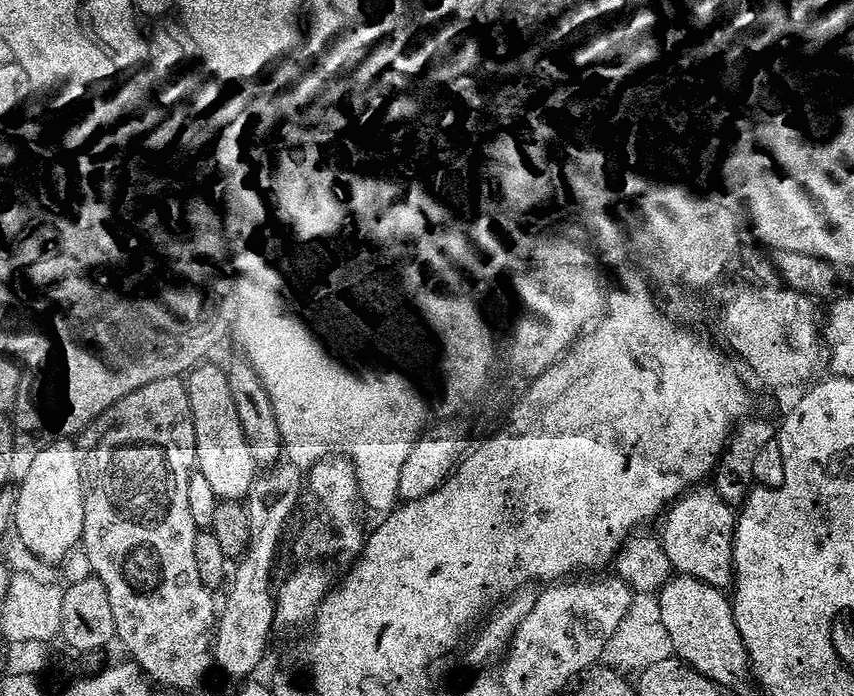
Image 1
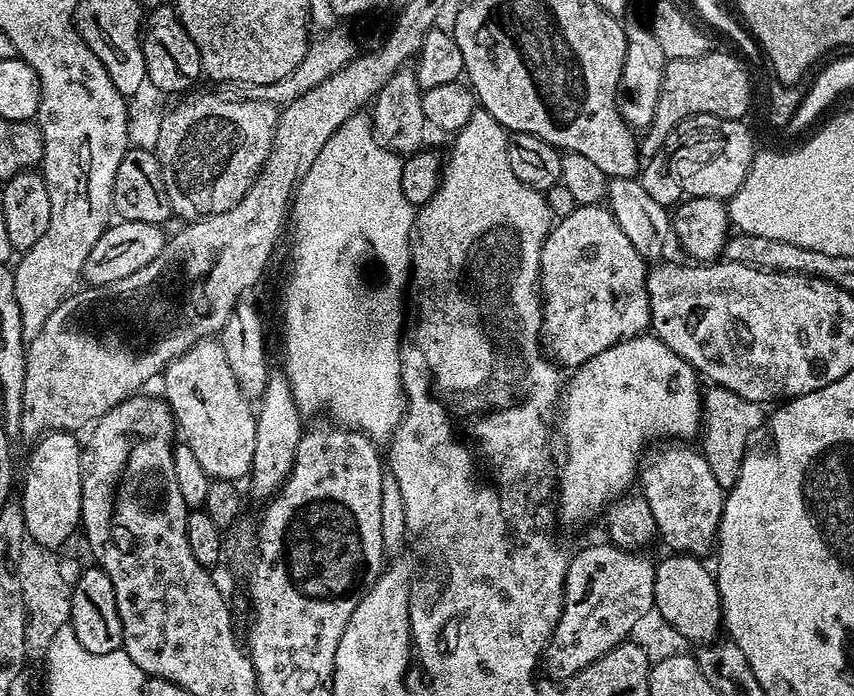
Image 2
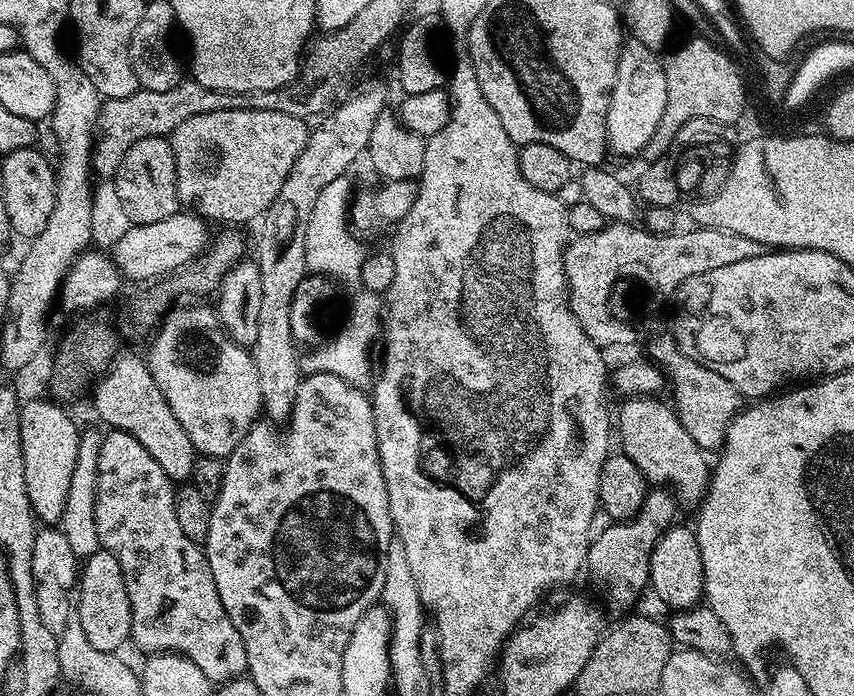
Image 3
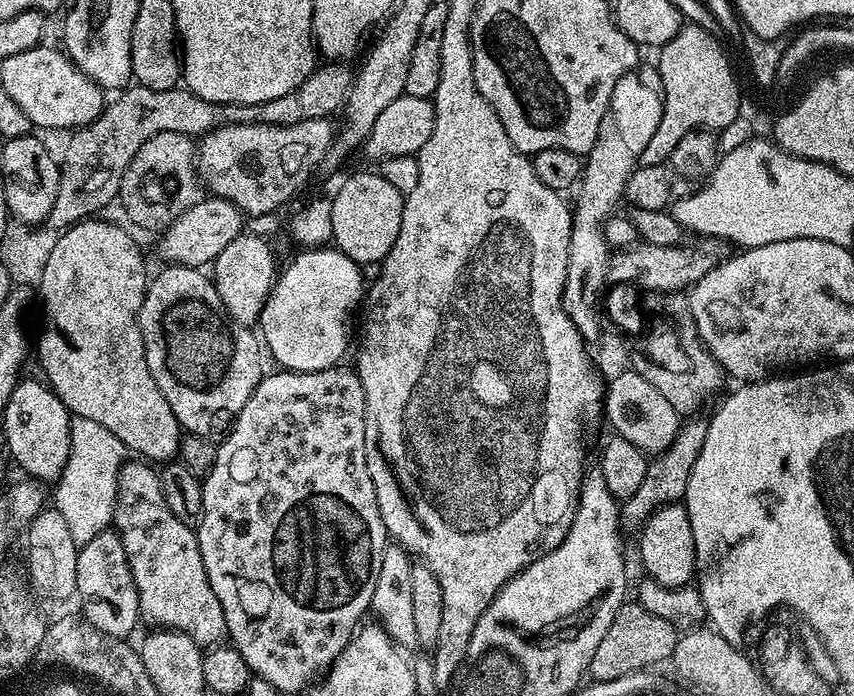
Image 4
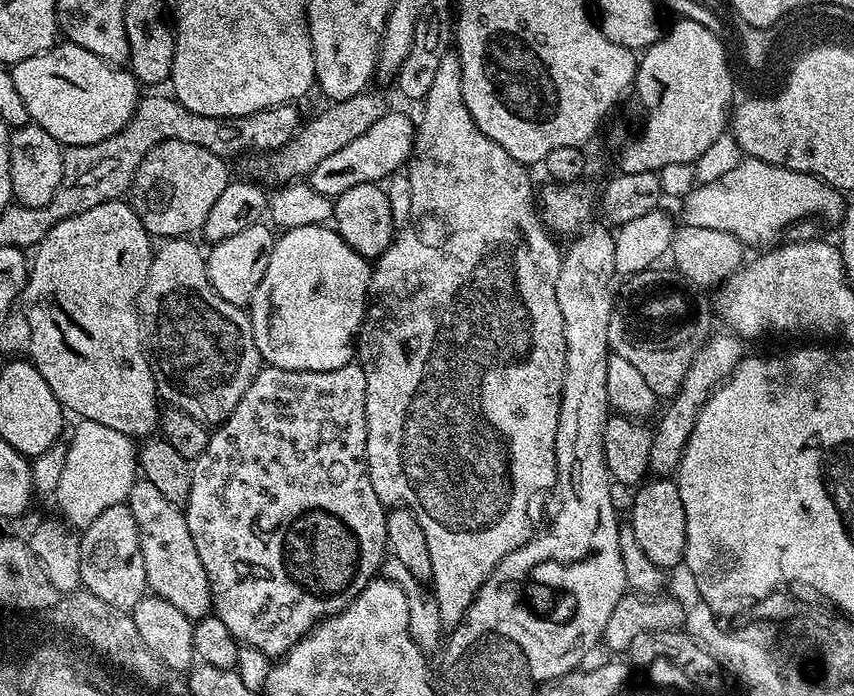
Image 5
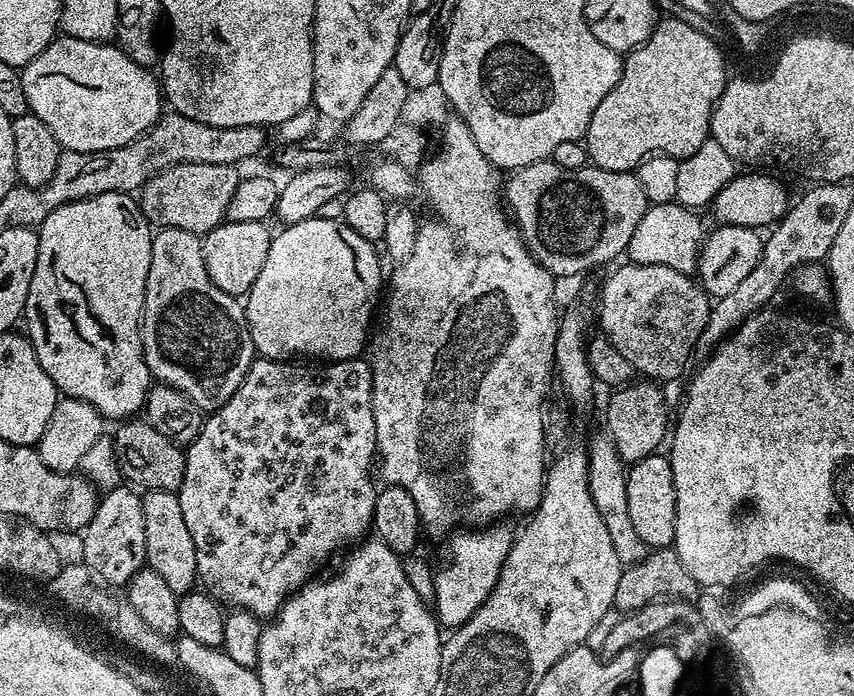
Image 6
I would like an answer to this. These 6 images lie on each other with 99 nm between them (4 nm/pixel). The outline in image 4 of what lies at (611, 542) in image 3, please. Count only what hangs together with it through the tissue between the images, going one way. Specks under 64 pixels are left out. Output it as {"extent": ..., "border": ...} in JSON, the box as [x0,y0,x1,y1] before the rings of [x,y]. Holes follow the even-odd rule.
{"extent":[620,414,708,530],"border":[[[696,414],[685,419],[680,425],[674,442],[666,450],[655,453],[648,461],[646,478],[642,478],[642,483],[638,485],[638,490],[634,495],[623,501],[620,518],[625,525],[628,524],[633,530],[639,529],[650,518],[650,514],[656,508],[661,508],[664,504],[674,504],[683,501],[686,494],[686,482],[690,482],[690,470],[694,470],[694,462],[702,450],[702,442],[706,442],[706,430],[708,420],[703,415]]]}

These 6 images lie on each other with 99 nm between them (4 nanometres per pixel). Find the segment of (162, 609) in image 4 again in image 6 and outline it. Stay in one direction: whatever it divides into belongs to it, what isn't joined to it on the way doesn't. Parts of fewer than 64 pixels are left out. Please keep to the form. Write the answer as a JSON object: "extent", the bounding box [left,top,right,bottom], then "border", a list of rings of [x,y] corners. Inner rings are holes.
{"extent":[142,491,198,594],"border":[[[145,491],[142,496],[142,514],[146,514],[146,564],[170,585],[178,594],[193,591],[197,587],[196,567],[198,558],[194,550],[194,538],[182,518],[180,497],[175,492]]]}

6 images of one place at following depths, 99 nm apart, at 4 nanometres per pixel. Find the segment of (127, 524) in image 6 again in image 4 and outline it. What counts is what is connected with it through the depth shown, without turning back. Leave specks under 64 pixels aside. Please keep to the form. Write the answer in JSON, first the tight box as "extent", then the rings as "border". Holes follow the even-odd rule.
{"extent":[75,531,141,638],"border":[[[104,531],[86,545],[79,547],[77,554],[77,588],[75,595],[80,600],[83,619],[93,624],[102,634],[117,638],[131,637],[136,624],[141,623],[138,590],[122,546],[120,533]]]}

